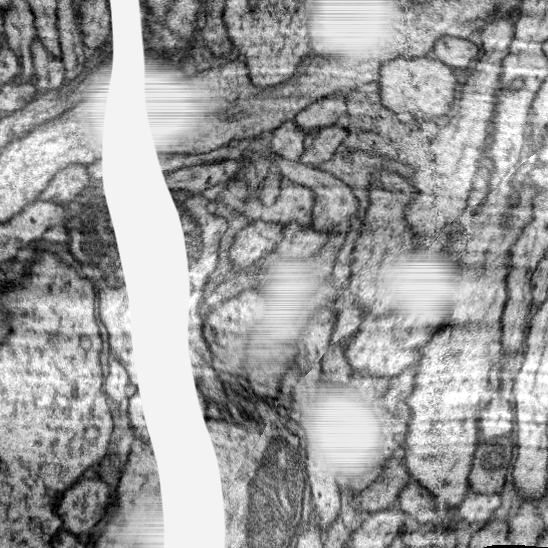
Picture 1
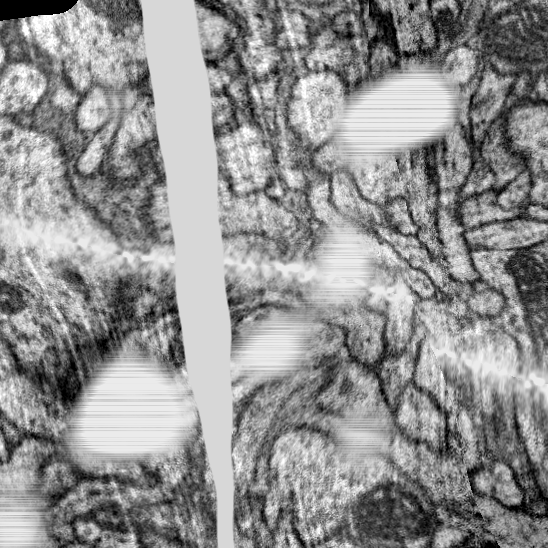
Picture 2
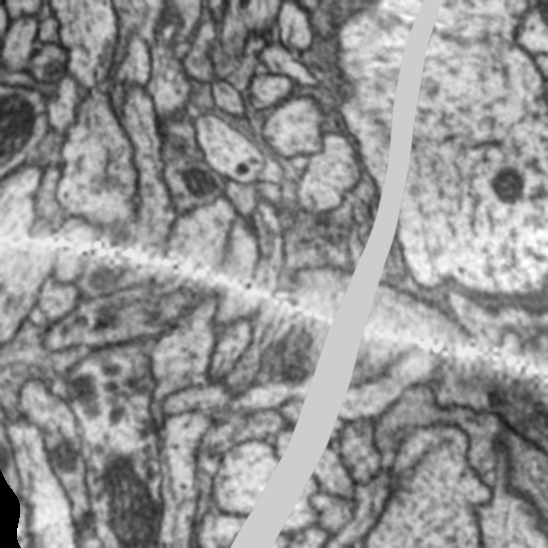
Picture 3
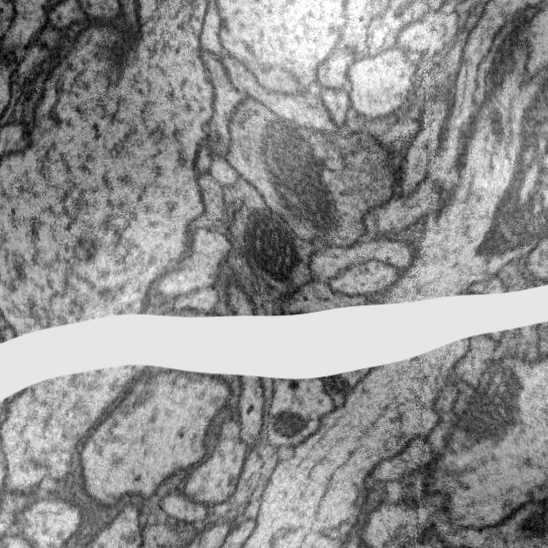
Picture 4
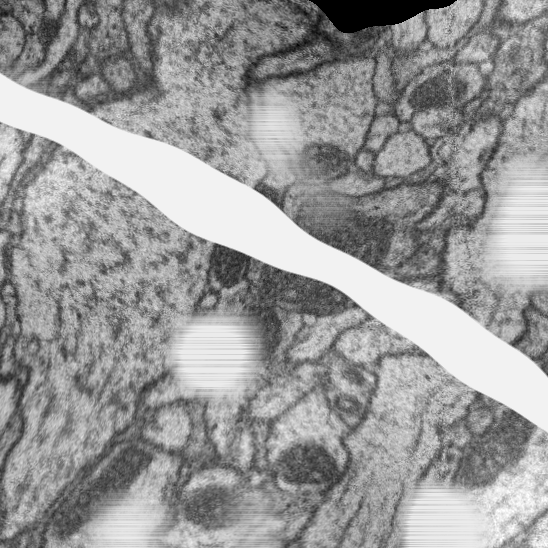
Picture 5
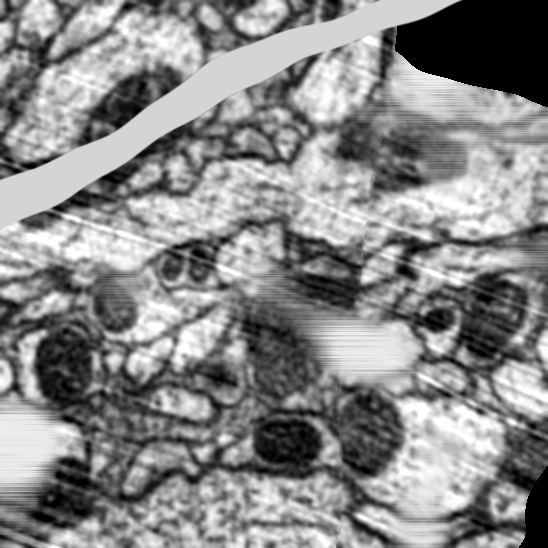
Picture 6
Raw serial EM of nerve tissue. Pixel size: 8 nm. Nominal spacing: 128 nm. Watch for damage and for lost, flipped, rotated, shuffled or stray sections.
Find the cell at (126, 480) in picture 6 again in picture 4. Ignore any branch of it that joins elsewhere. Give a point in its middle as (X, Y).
(202, 269)

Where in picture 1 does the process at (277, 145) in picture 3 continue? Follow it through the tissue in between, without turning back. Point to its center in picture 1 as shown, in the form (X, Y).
(268, 358)

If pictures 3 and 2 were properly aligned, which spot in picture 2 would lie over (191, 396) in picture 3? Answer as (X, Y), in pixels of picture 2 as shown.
(463, 315)

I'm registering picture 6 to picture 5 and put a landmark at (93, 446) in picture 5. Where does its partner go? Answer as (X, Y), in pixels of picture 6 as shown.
(77, 512)

